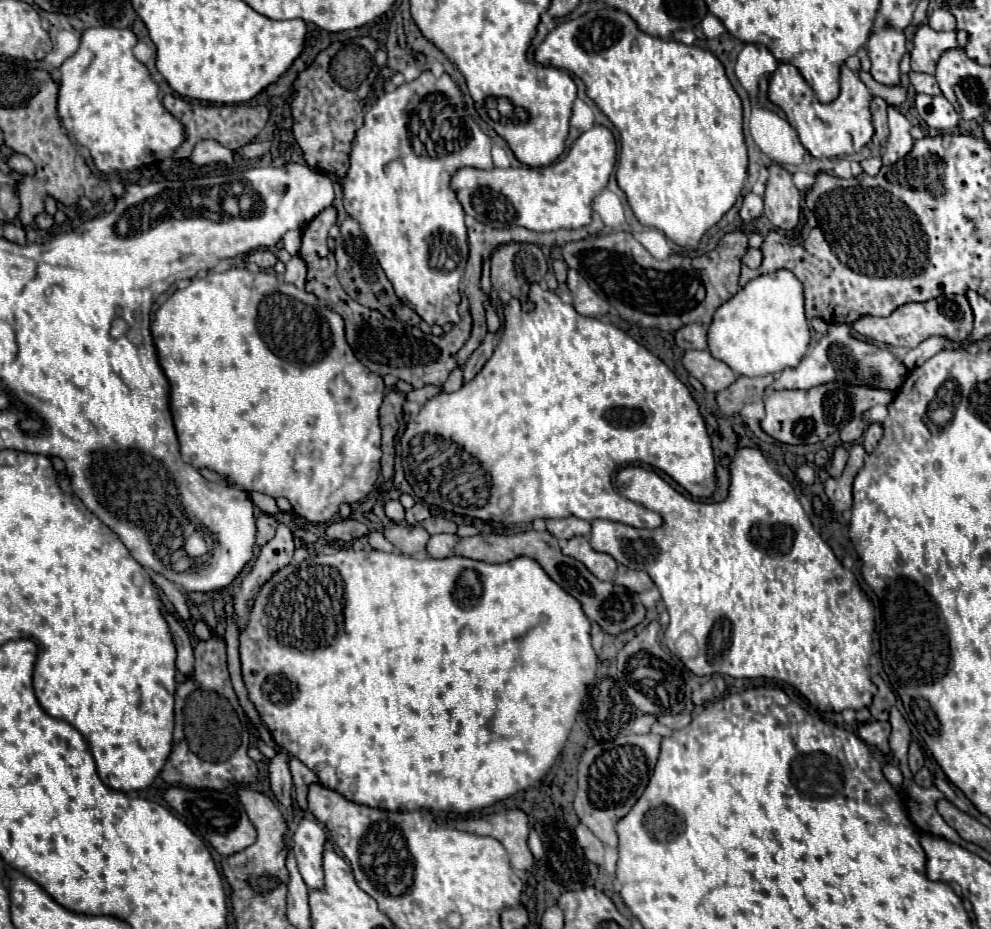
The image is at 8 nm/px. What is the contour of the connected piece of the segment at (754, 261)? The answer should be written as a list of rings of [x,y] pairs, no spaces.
[[[748,247],[748,249],[746,249],[746,253],[744,253],[744,257],[742,257],[742,263],[744,263],[744,265],[748,265],[750,269],[758,269],[758,267],[760,267],[760,263],[762,263],[762,253],[760,253],[758,249]]]

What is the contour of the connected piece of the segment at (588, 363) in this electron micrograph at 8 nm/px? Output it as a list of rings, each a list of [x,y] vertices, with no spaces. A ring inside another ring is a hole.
[[[531,285],[528,298],[535,307],[534,311],[526,313],[520,307],[518,299],[512,299],[506,309],[504,309],[504,329],[500,335],[500,343],[494,349],[494,355],[486,361],[482,371],[466,383],[460,391],[456,393],[438,393],[432,397],[422,411],[408,423],[400,443],[402,443],[402,465],[406,471],[406,479],[412,485],[414,493],[428,505],[438,505],[446,511],[458,513],[458,515],[470,515],[478,517],[482,521],[496,521],[496,523],[524,523],[524,521],[534,521],[538,517],[542,519],[564,519],[564,517],[578,517],[584,521],[594,521],[594,519],[610,519],[610,521],[620,521],[630,527],[646,527],[654,529],[662,525],[662,519],[656,517],[656,513],[648,511],[646,507],[622,497],[614,483],[612,475],[620,467],[626,467],[630,463],[646,463],[652,467],[660,467],[664,473],[668,473],[672,479],[678,479],[682,487],[694,489],[694,497],[710,497],[716,491],[716,461],[714,461],[714,451],[712,443],[706,431],[706,423],[698,411],[696,401],[692,399],[688,387],[670,371],[656,355],[652,355],[646,347],[636,343],[630,335],[626,335],[622,329],[598,321],[601,315],[586,317],[576,313],[576,309],[568,303],[564,303],[556,293],[544,291],[540,285]]]

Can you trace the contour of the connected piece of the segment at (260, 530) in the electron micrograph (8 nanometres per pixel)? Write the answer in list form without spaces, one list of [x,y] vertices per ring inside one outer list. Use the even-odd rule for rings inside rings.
[[[262,513],[262,515],[256,519],[256,543],[258,543],[258,545],[268,543],[268,541],[274,537],[276,527],[278,527],[278,521],[276,521],[272,515]]]

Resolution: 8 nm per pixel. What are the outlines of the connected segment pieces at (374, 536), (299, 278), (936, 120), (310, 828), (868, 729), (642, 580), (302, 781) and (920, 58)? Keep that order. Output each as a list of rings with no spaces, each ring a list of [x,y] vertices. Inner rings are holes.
[[[380,531],[370,533],[370,535],[368,535],[368,541],[370,541],[370,545],[372,545],[374,549],[378,549],[378,551],[386,551],[386,553],[392,553],[392,551],[394,551],[394,545],[388,543]]]
[[[294,255],[294,257],[286,263],[284,281],[296,285],[298,289],[304,289],[304,283],[306,283],[306,265],[302,265],[302,259],[300,259],[298,255]]]
[[[924,93],[916,95],[916,109],[920,113],[920,117],[934,129],[954,129],[960,121],[958,113],[954,111],[954,107],[950,105],[950,101],[944,95],[938,97],[930,97]]]
[[[302,819],[292,835],[292,851],[296,855],[298,871],[308,885],[308,889],[324,887],[324,871],[322,871],[322,853],[327,836],[324,827]]]
[[[868,721],[858,727],[858,737],[866,743],[876,747],[882,755],[890,753],[888,737],[890,737],[890,723],[888,721]]]
[[[624,565],[618,567],[614,583],[630,589],[632,593],[642,593],[642,591],[654,587],[654,583],[652,583],[652,579],[648,577],[648,573],[644,573],[644,571],[632,571],[632,569],[624,567]]]
[[[294,759],[290,761],[290,771],[292,771],[293,783],[295,786],[295,801],[298,801],[300,809],[306,809],[306,797],[308,797],[308,787],[320,783],[316,773],[310,771],[302,761]]]
[[[926,23],[918,27],[914,35],[914,47],[912,47],[912,71],[918,73],[936,73],[936,63],[940,55],[952,47],[958,47],[956,31],[948,33],[934,33]]]

